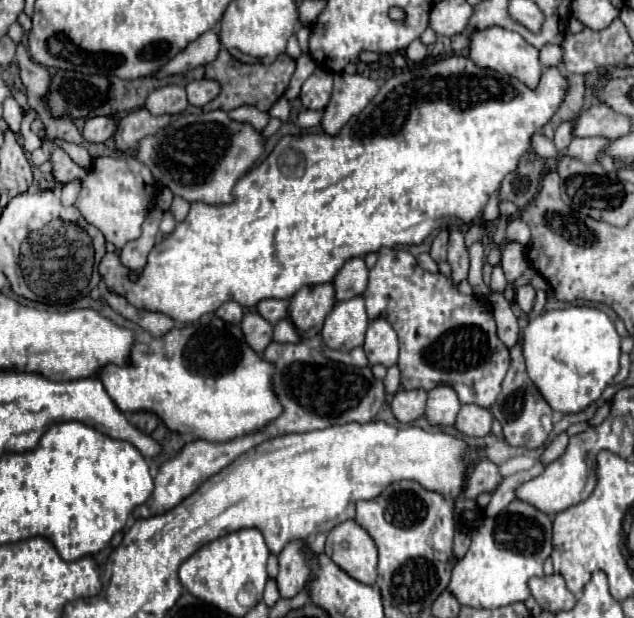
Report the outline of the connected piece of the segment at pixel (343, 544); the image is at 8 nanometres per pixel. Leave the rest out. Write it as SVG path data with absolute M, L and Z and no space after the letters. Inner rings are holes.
M354 519L336 525L328 533L326 555L356 581L366 585L376 583L376 545Z

